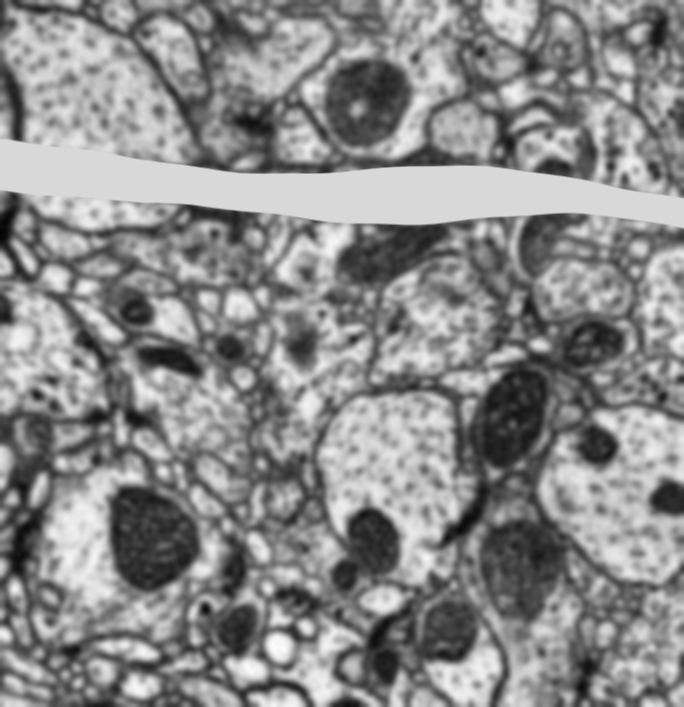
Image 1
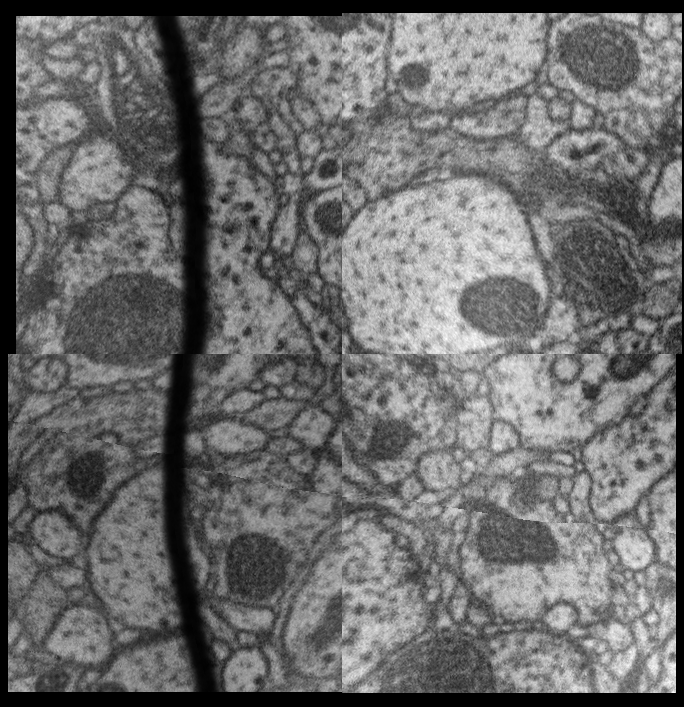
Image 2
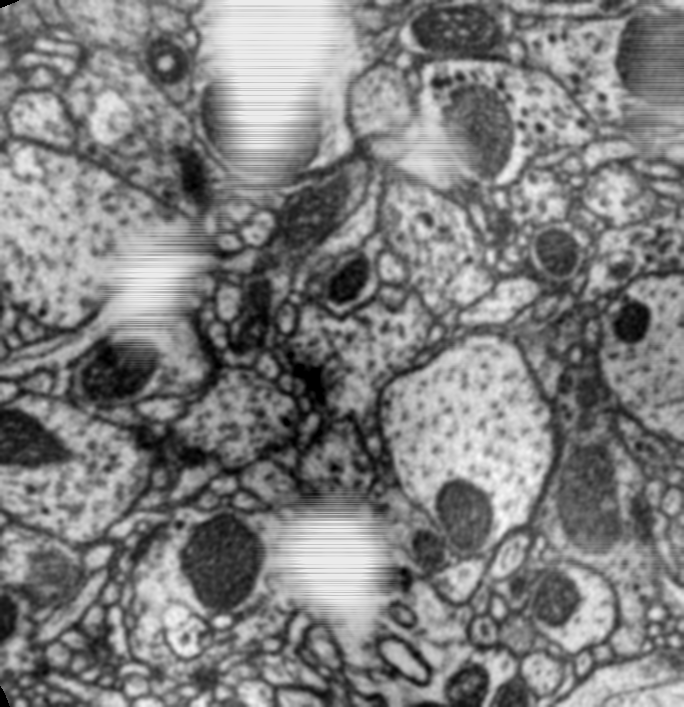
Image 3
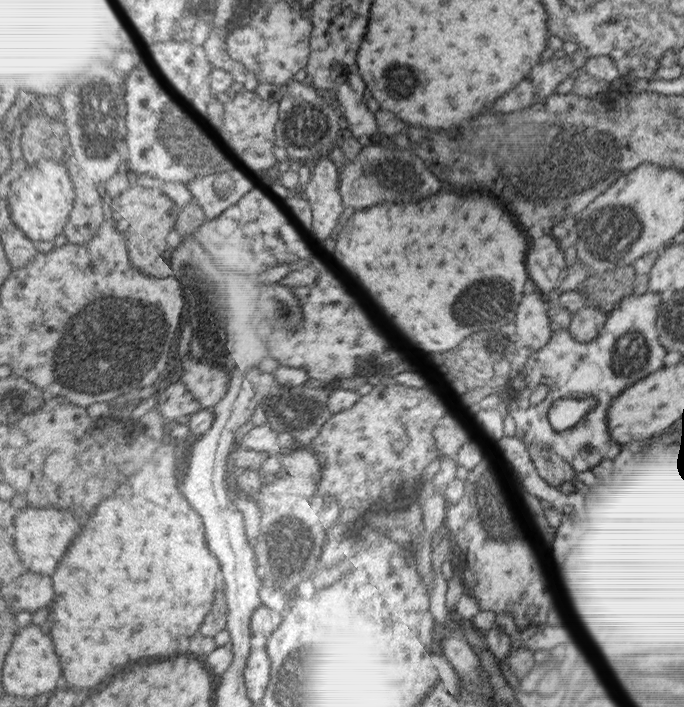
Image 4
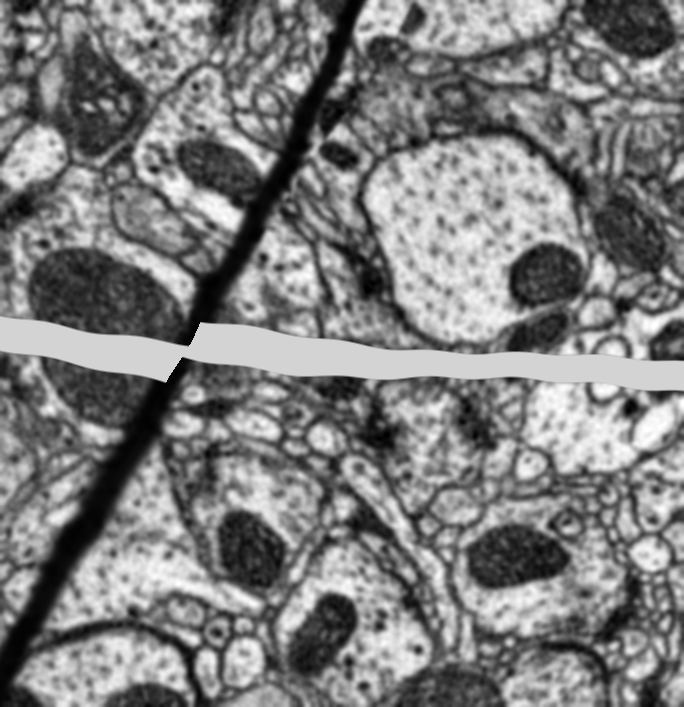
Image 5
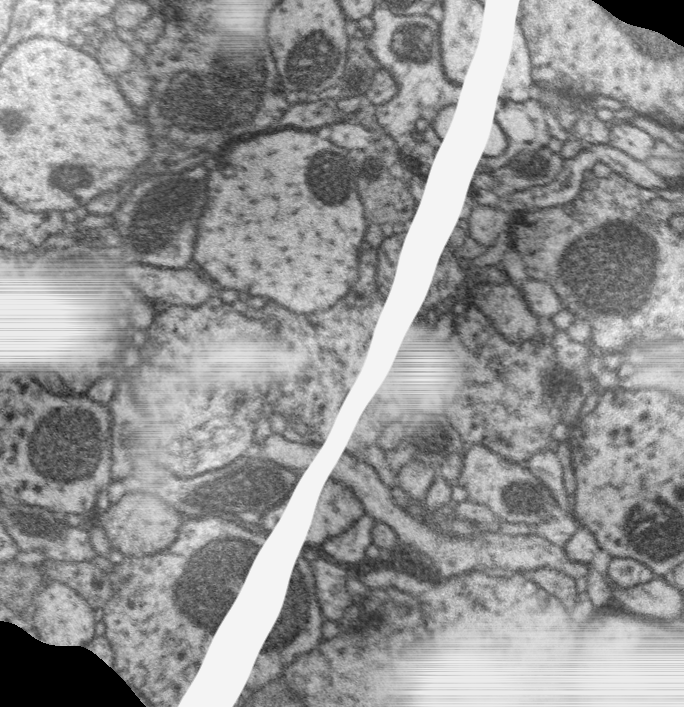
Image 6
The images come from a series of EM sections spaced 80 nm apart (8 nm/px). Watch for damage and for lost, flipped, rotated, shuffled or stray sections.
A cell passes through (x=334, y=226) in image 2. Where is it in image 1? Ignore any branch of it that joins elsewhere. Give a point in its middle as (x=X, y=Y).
(x=472, y=382)

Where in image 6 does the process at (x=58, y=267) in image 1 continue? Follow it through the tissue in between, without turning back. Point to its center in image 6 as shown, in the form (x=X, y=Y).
(x=582, y=547)

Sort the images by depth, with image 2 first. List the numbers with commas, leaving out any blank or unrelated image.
2, 5, 3, 4, 6, 1

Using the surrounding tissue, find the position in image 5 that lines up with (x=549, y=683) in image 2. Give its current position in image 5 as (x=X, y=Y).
(x=568, y=692)

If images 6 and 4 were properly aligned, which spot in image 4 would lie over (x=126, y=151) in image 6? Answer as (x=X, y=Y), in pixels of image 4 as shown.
(x=443, y=121)

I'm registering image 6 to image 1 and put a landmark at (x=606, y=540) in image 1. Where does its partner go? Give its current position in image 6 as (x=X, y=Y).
(x=92, y=100)

